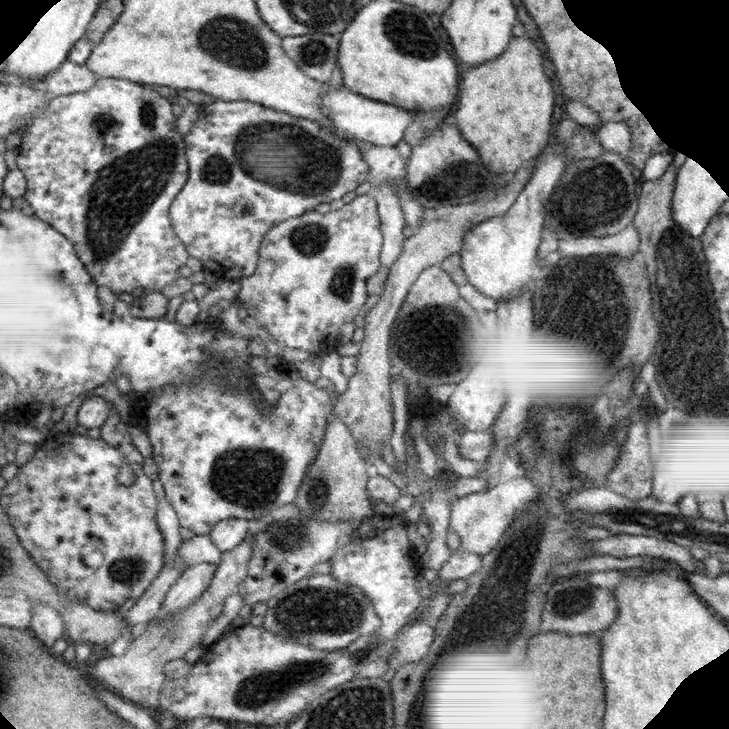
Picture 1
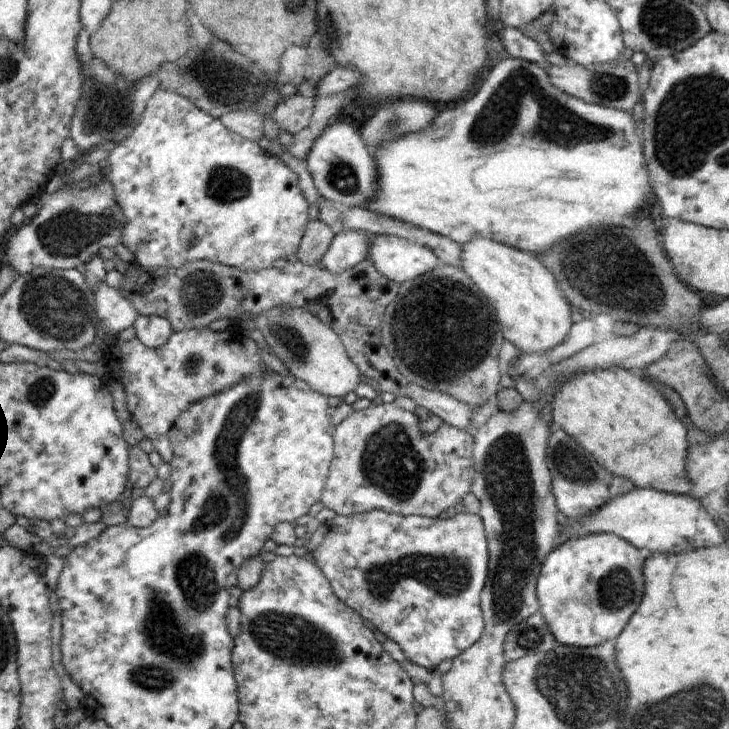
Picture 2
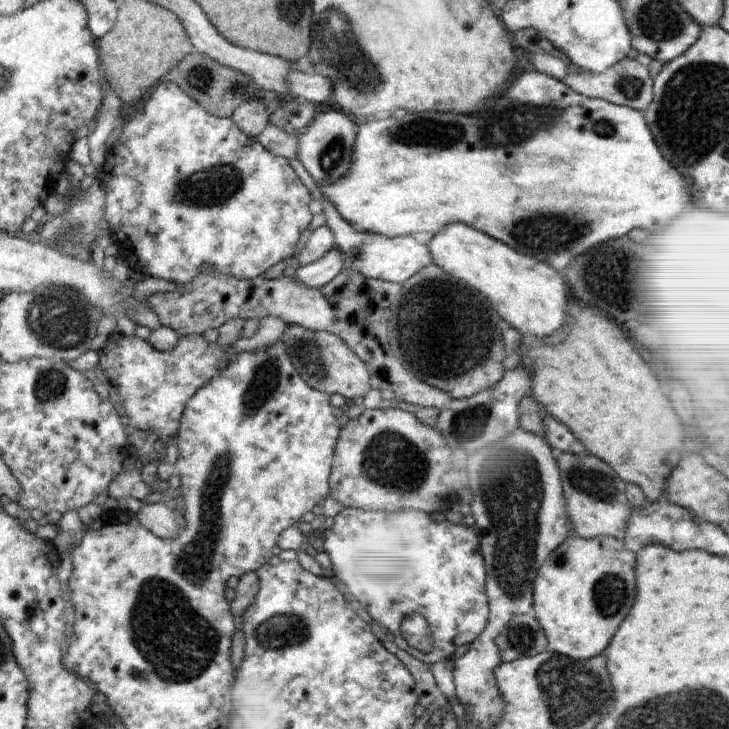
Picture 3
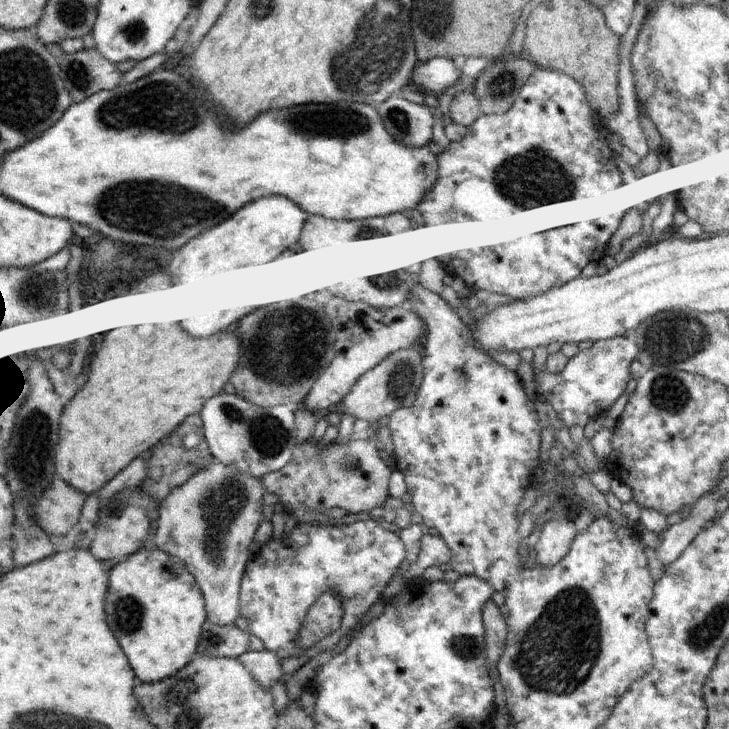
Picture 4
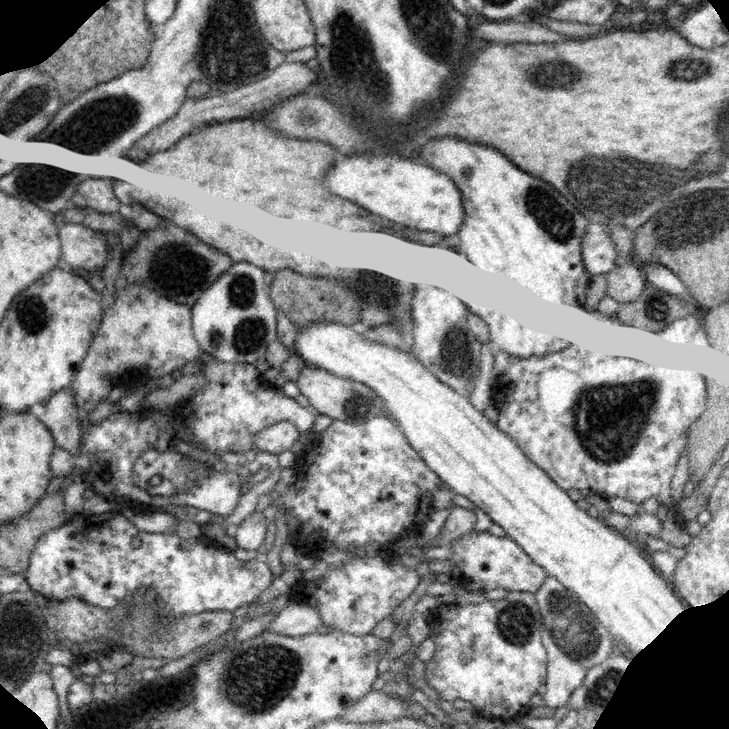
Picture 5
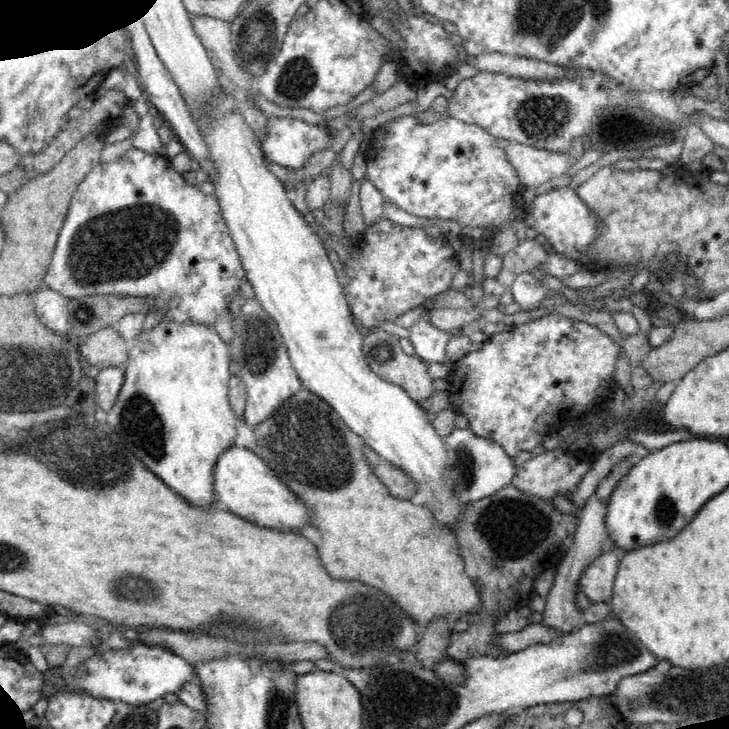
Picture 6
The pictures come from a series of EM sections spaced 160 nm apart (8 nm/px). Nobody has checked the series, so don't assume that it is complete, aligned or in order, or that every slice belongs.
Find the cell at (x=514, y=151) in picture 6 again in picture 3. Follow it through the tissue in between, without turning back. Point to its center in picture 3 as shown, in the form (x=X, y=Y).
(x=157, y=518)

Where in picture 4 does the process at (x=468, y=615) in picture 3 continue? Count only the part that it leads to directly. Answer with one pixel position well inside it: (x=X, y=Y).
(x=279, y=585)

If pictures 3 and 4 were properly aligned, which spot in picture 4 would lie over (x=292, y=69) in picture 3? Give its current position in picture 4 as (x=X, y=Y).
(x=434, y=61)

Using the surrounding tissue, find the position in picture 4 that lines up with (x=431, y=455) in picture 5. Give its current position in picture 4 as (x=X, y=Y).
(x=471, y=359)

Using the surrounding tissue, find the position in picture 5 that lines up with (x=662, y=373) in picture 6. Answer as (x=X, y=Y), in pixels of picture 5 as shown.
(x=74, y=477)

